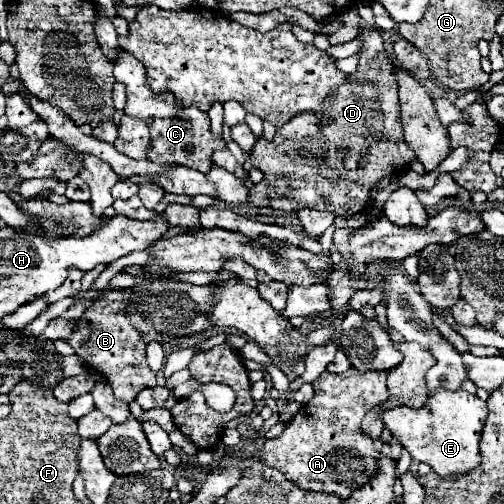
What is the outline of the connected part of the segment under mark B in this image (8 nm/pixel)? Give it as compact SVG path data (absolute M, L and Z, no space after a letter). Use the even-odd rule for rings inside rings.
M94 304L84 310L76 322L76 330L66 342L74 348L74 354L84 360L86 368L100 374L112 386L114 396L124 402L132 402L142 388L158 384L156 372L152 372L146 362L144 336L132 326L128 312L114 312L110 306Z

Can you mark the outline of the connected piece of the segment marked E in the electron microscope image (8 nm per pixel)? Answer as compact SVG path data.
M436 390L432 398L420 408L398 406L390 408L382 414L384 426L396 436L402 446L406 446L412 454L412 460L426 462L432 470L442 476L462 476L480 466L480 434L484 428L484 420L488 416L488 406L478 396L466 390Z

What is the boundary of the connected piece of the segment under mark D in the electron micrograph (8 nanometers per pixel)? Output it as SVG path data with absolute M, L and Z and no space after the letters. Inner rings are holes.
M366 30L362 32L364 46L360 50L360 64L354 74L348 76L348 82L332 94L332 126L320 126L316 122L316 114L298 114L296 118L288 120L288 124L280 126L272 140L258 138L250 160L252 166L258 168L264 174L266 186L272 190L268 202L276 210L284 210L288 214L294 214L294 210L312 208L312 210L332 210L336 214L344 212L358 212L366 206L370 200L372 186L386 174L392 174L396 170L404 170L412 160L414 154L406 146L398 148L398 142L402 142L402 120L400 120L400 104L398 104L398 86L396 86L396 66L392 64L390 54L384 48L382 36L378 30ZM286 180L288 194L278 196L274 194L274 182Z

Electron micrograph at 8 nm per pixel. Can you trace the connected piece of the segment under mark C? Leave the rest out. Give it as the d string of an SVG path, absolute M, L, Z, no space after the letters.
M126 50L118 52L118 58L114 62L114 78L116 82L126 86L128 102L124 106L124 114L132 118L142 118L152 134L152 150L148 152L148 160L156 164L182 164L194 170L208 170L212 166L212 152L218 148L224 148L226 144L212 136L210 132L210 118L198 110L198 108L180 108L172 94L152 94L148 82L146 82L146 70L142 62L138 62L132 54Z

